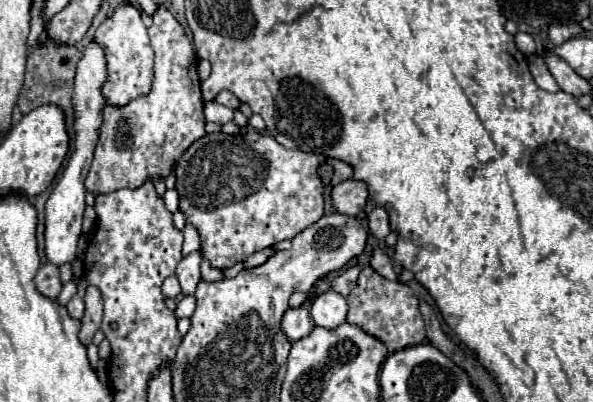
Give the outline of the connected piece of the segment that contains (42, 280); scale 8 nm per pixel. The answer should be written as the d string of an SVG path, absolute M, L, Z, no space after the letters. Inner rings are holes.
M44 264L44 266L38 270L38 274L36 274L36 288L38 288L44 296L56 300L56 296L58 296L60 290L62 290L58 266L54 266L54 264Z

